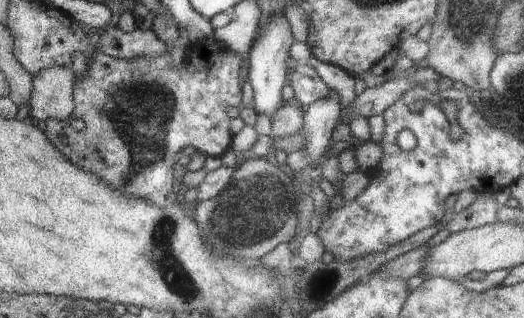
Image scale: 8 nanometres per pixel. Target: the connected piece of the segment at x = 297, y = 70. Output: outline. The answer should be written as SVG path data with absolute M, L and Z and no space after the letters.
M293 63L288 73L288 84L294 89L293 103L303 109L320 98L328 97L331 92L309 63Z

